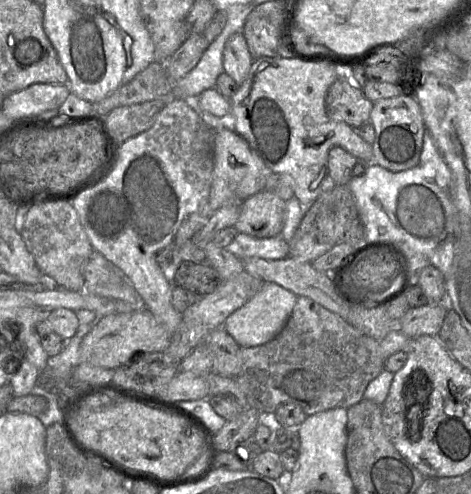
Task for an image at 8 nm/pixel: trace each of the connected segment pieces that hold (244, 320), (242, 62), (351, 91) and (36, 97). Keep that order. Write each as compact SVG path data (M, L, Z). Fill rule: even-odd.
M265 282L261 289L243 306L227 317L222 326L240 347L255 347L275 338L285 326L297 296L276 283Z
M242 33L232 35L226 42L223 51L223 67L241 86L247 79L254 58Z
M340 75L326 95L329 115L357 128L370 121L373 102L367 99L359 86L351 84L349 75Z
M34 84L5 96L1 112L13 120L58 109L70 94L68 85Z

